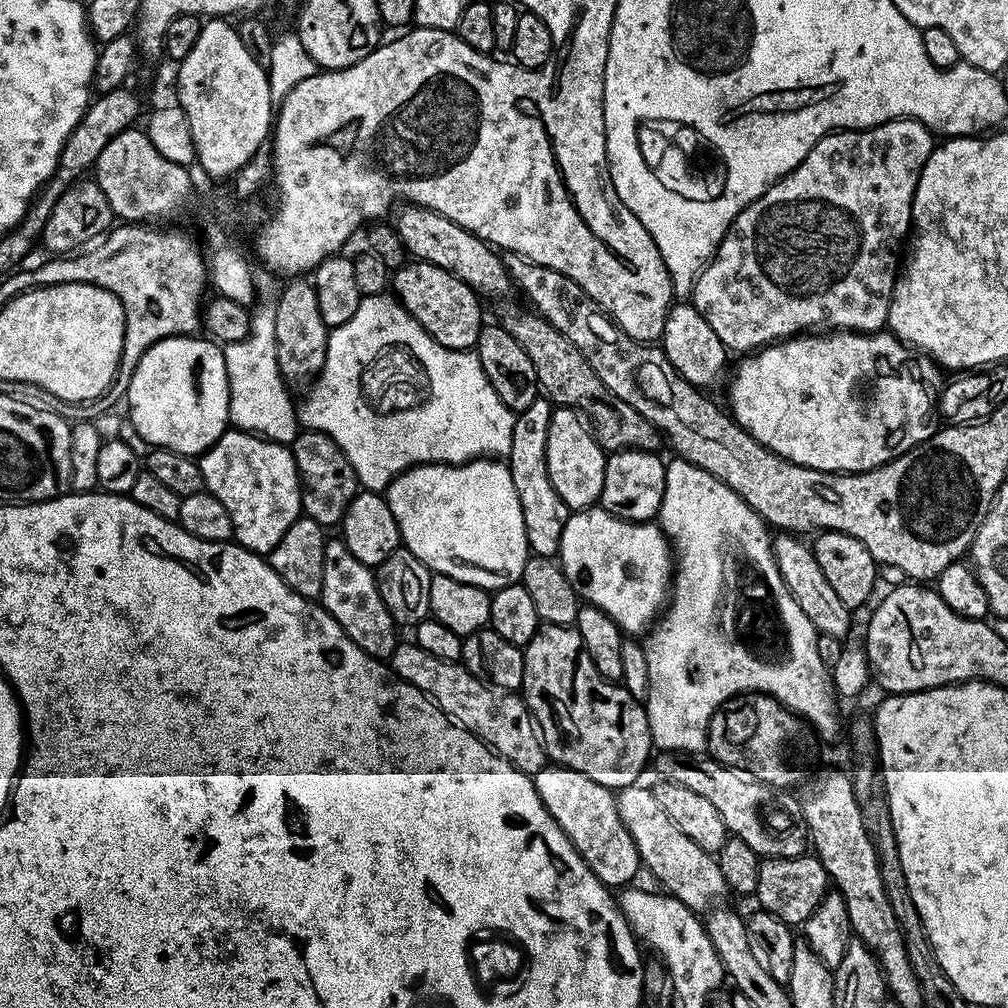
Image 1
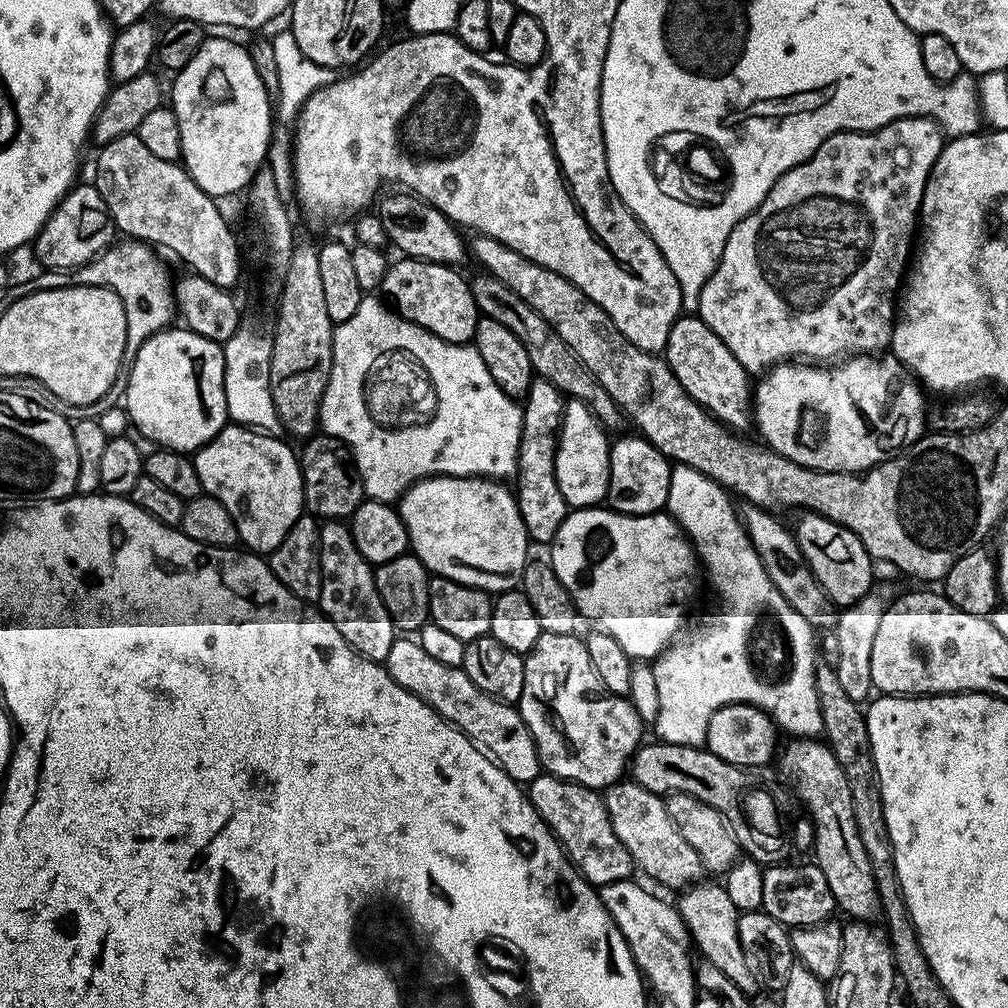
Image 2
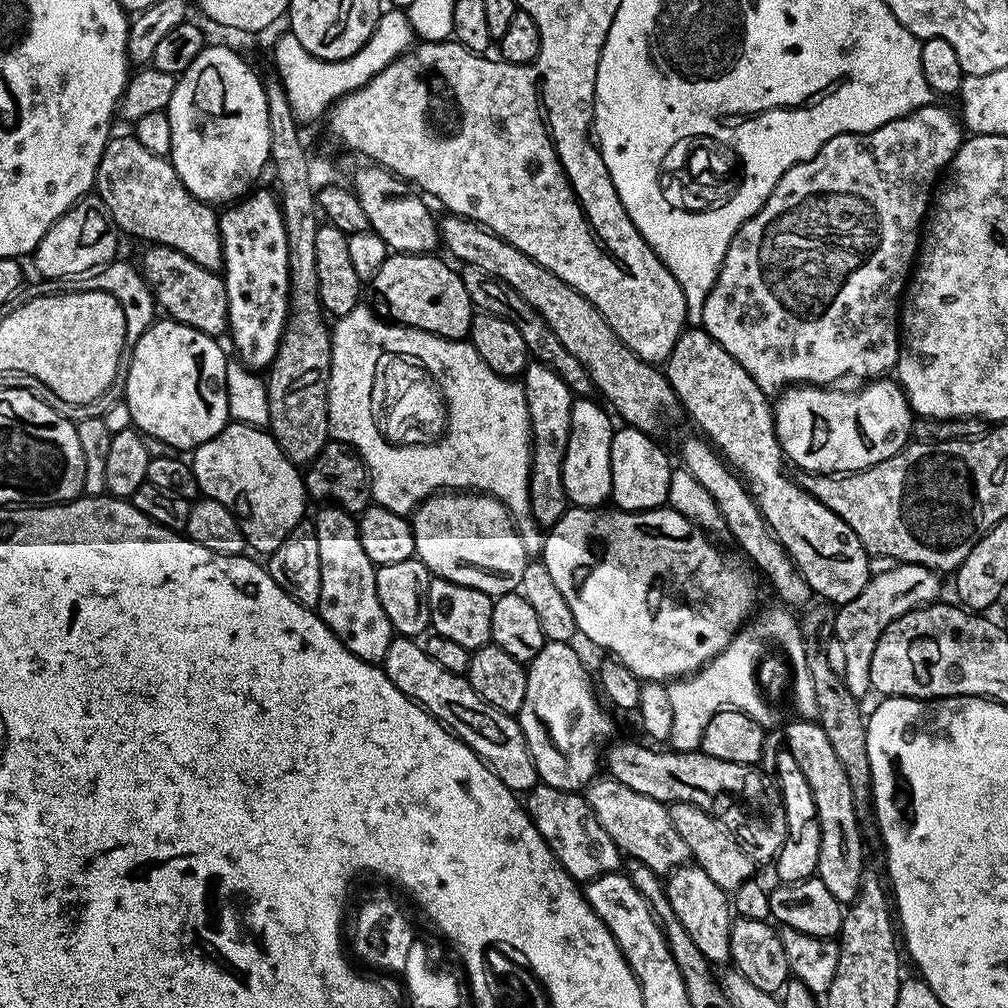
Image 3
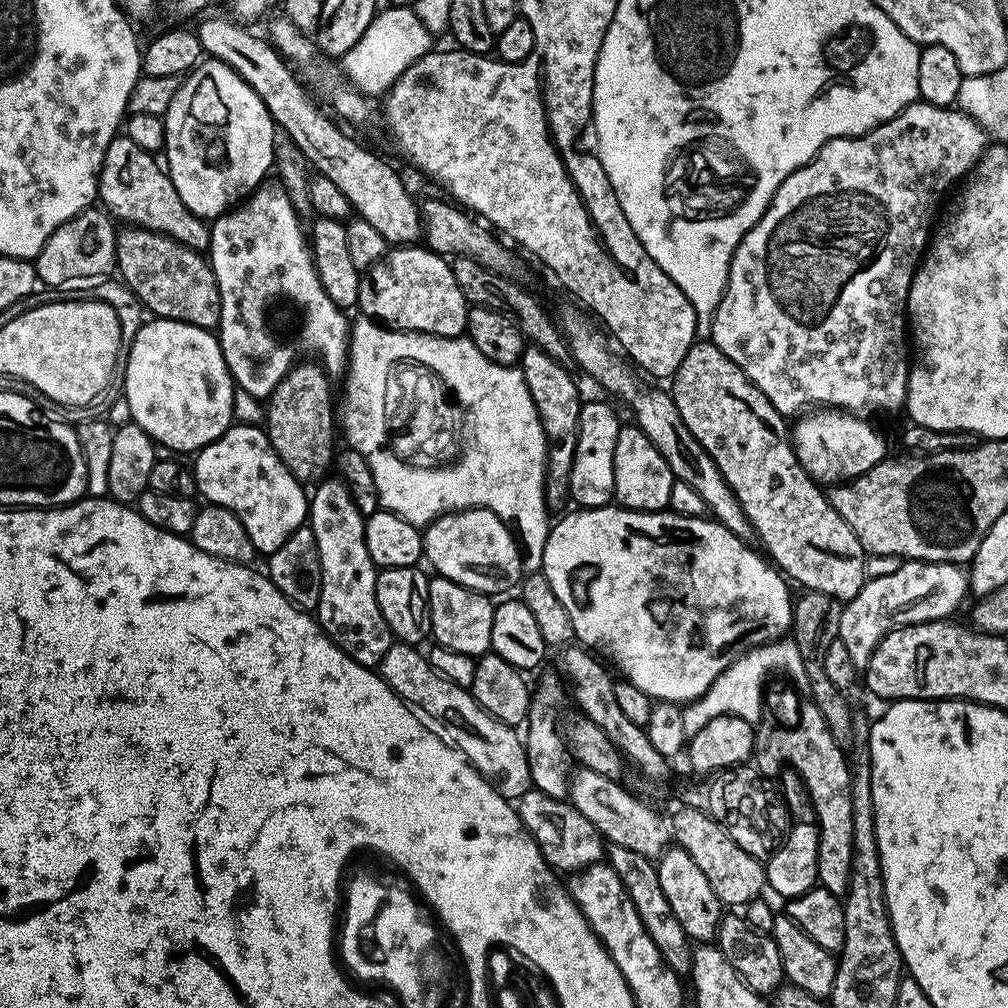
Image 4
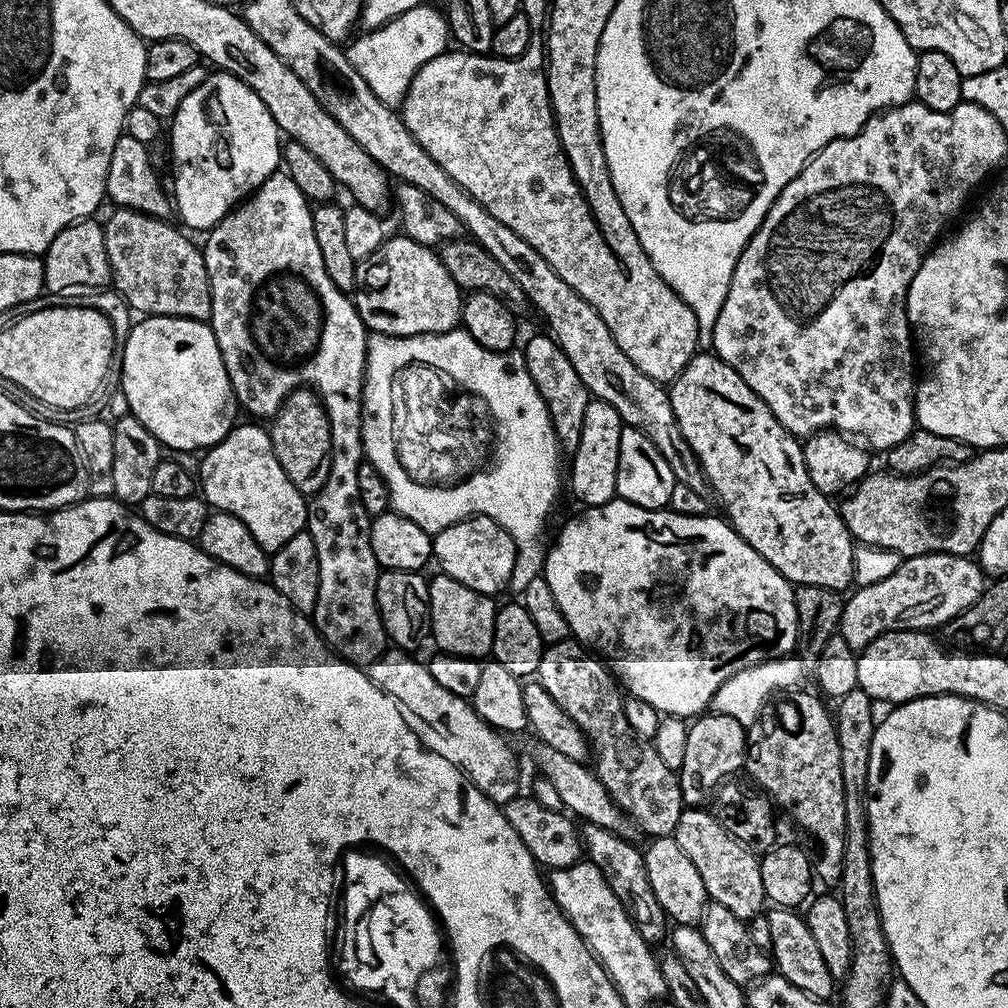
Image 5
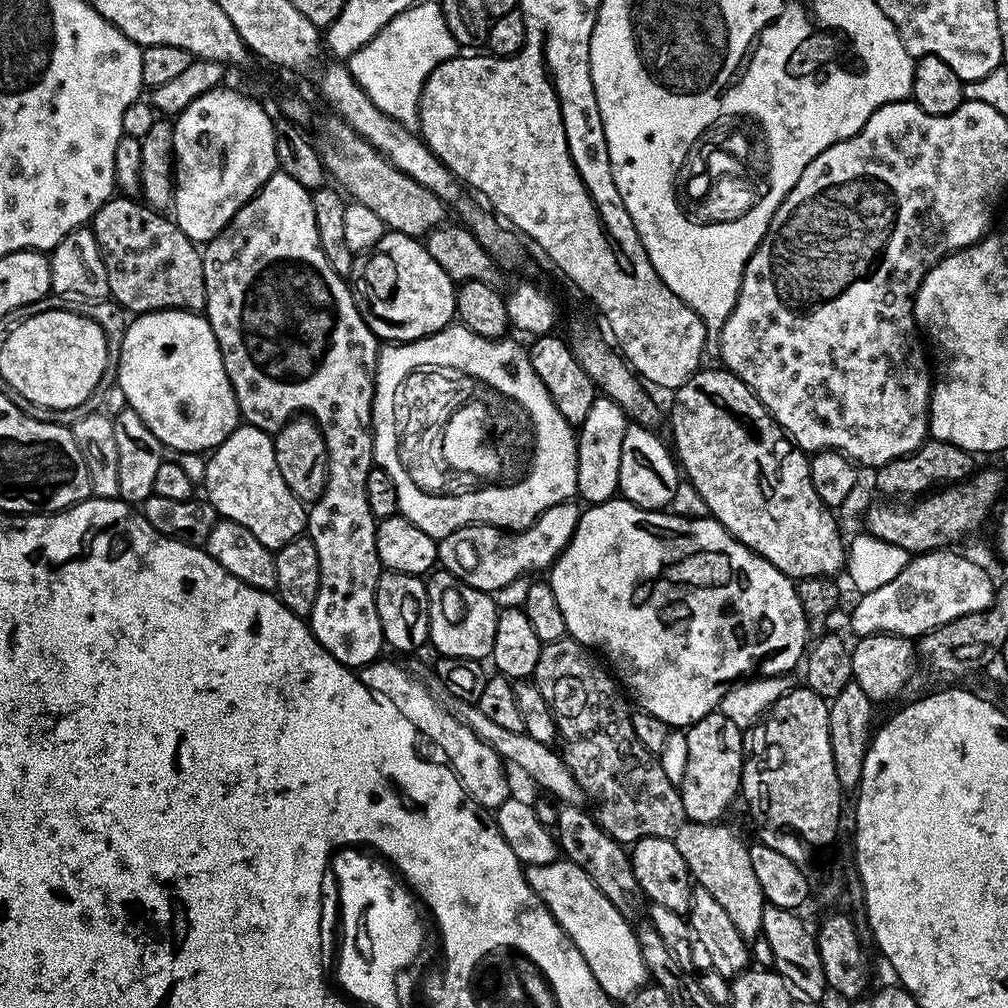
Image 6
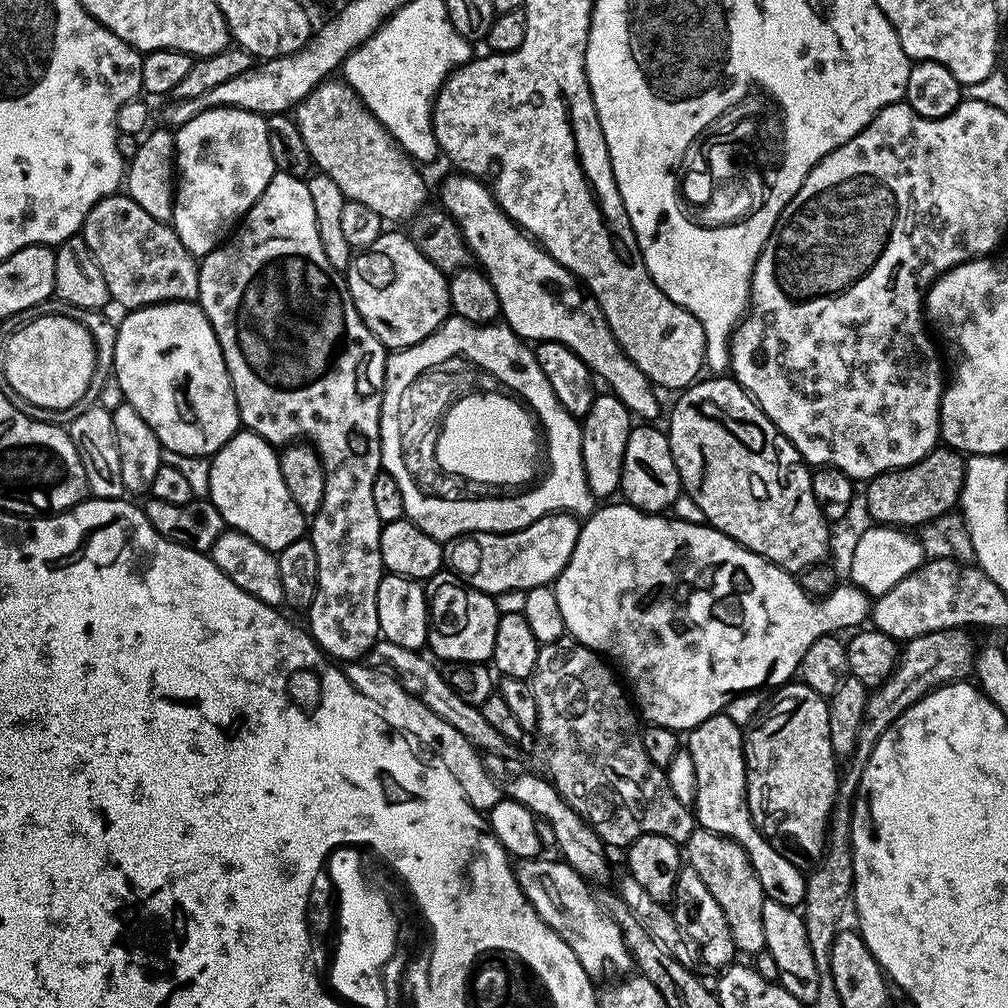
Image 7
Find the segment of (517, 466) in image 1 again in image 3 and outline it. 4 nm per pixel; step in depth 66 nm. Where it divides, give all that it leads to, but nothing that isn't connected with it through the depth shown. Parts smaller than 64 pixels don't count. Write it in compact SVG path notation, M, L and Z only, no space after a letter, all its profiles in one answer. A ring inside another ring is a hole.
M529 363L524 370L522 387L529 411L529 430L531 432L532 461L528 475L528 497L530 514L537 528L550 530L557 524L570 507L566 486L562 482L562 466L566 458L566 446L570 442L570 414L574 393L550 366Z

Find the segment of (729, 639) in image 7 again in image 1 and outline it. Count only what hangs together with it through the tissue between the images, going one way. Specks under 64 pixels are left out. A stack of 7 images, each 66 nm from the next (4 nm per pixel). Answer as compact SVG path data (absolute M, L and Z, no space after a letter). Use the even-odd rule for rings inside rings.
M599 506L569 515L566 530L562 530L558 563L581 601L605 612L625 634L647 633L653 627L652 619L661 615L674 584L674 549L659 523L619 520Z

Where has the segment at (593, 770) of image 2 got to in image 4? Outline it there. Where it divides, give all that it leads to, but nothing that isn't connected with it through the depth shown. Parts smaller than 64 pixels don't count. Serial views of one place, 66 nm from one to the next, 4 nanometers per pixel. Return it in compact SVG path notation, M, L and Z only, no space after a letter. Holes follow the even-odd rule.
M555 671L553 672L546 673L537 684L534 684L532 705L526 721L526 751L532 787L542 790L542 794L550 794L550 798L563 800L568 795L570 783L570 753L567 744L564 743L564 737L560 734L556 707L563 702L564 696L566 700L566 684Z

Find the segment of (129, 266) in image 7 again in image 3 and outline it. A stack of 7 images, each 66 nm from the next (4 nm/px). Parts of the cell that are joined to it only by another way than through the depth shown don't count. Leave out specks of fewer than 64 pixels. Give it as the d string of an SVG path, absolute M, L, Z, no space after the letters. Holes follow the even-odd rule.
M153 244L145 249L142 275L159 311L167 319L176 320L202 334L223 337L228 332L228 299L223 275L198 266L198 262L190 262L186 254L178 254L178 250L167 248L165 244Z

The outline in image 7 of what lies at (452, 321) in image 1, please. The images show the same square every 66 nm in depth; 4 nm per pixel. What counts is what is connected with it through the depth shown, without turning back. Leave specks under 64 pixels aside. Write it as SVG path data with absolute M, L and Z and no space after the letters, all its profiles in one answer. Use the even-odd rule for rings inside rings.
M385 230L369 248L357 251L348 265L346 283L365 326L388 350L422 342L450 316L448 276L420 253L405 233Z

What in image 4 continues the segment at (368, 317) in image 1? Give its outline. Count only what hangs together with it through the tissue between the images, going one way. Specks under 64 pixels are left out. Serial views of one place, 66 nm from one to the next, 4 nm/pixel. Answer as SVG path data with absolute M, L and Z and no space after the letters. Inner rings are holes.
M360 318L360 321L353 323L350 328L348 337L348 351L350 359L346 365L346 375L344 380L344 405L338 408L338 424L342 429L342 436L346 441L347 447L358 450L358 454L362 454L362 458L366 458L366 462L370 462L370 474L374 474L374 486L378 490L378 498L380 499L380 508L385 512L393 512L402 518L406 518L406 522L417 526L427 526L440 516L445 516L447 512L461 512L464 508L485 508L490 510L506 527L513 529L517 536L522 554L525 559L530 558L529 569L531 571L539 571L544 566L544 551L546 550L546 538L550 531L550 513L544 507L544 463L546 462L546 438L542 434L542 422L536 413L536 407L533 400L524 400L524 396L530 396L530 392L526 387L525 376L522 374L518 366L511 368L504 367L498 363L491 363L485 356L473 346L472 341L459 336L436 336L426 334L425 332L398 332L395 328L386 328L383 324L377 324L371 318ZM396 356L416 356L416 360L424 360L424 364L432 364L432 368L441 371L441 376L456 388L456 392L460 392L460 398L464 403L464 409L467 412L466 420L470 425L470 431L467 433L464 447L459 449L458 457L460 461L457 464L448 464L445 468L436 468L437 466L417 466L407 464L401 460L392 460L392 456L388 456L388 452L384 452L382 441L384 441L384 415L380 412L380 400L384 400L384 372L388 369L388 360L393 360Z

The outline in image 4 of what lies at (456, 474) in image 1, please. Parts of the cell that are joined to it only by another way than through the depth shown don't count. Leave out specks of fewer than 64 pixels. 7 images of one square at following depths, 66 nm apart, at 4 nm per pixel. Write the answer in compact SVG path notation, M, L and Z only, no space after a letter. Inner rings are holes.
M464 508L461 512L447 512L427 525L422 535L424 556L441 576L485 594L515 589L521 583L522 552L517 537L490 510Z

